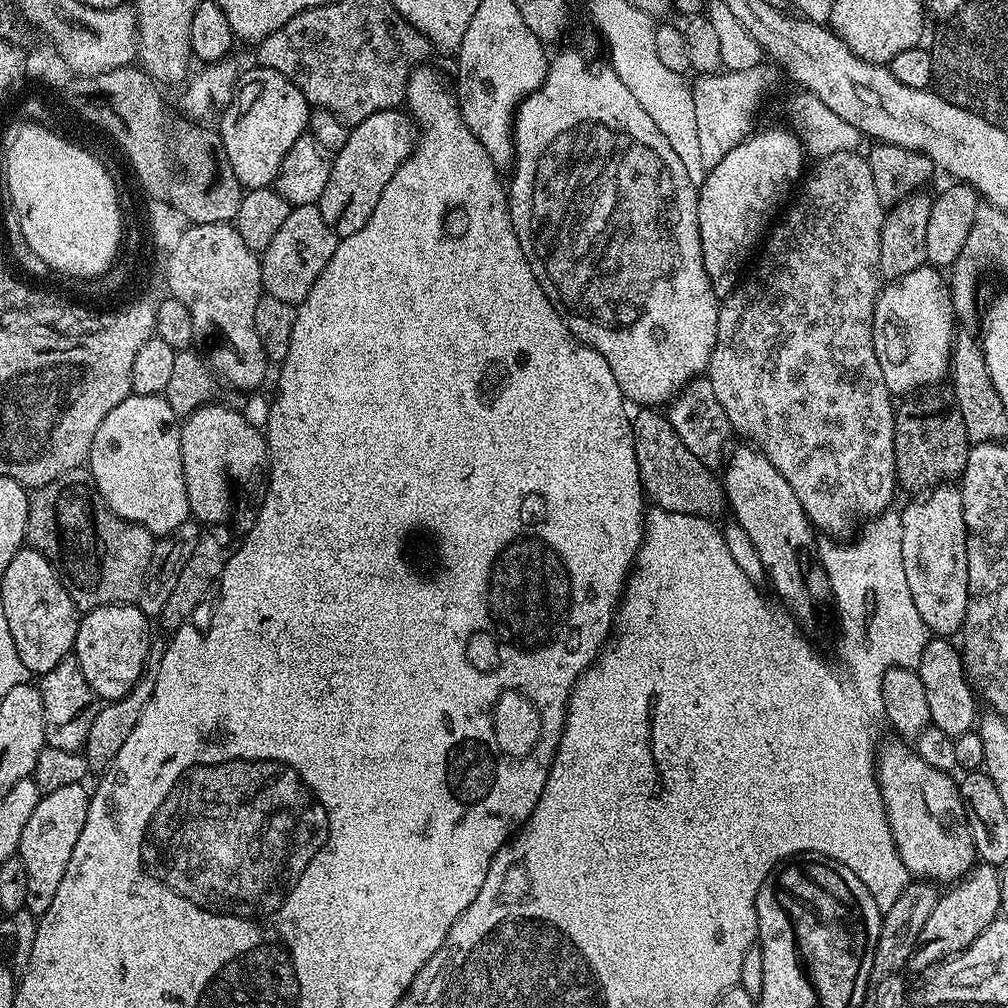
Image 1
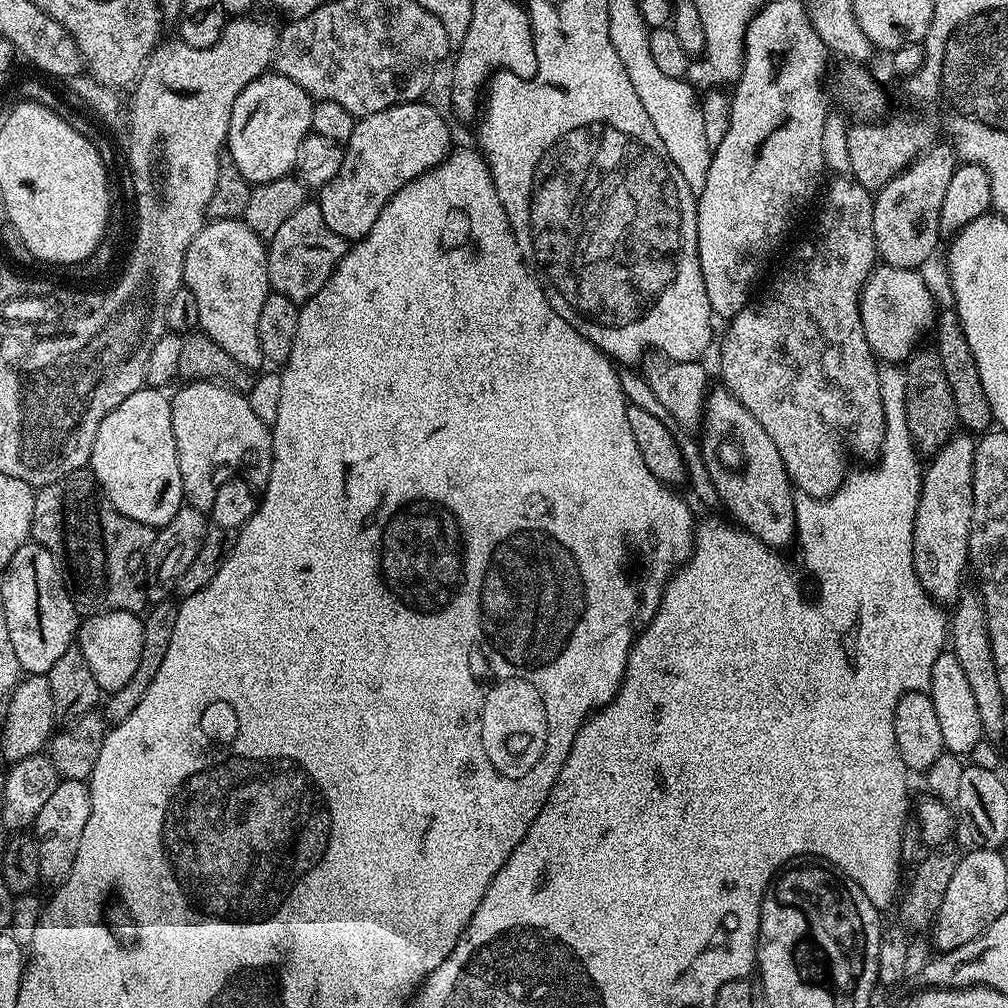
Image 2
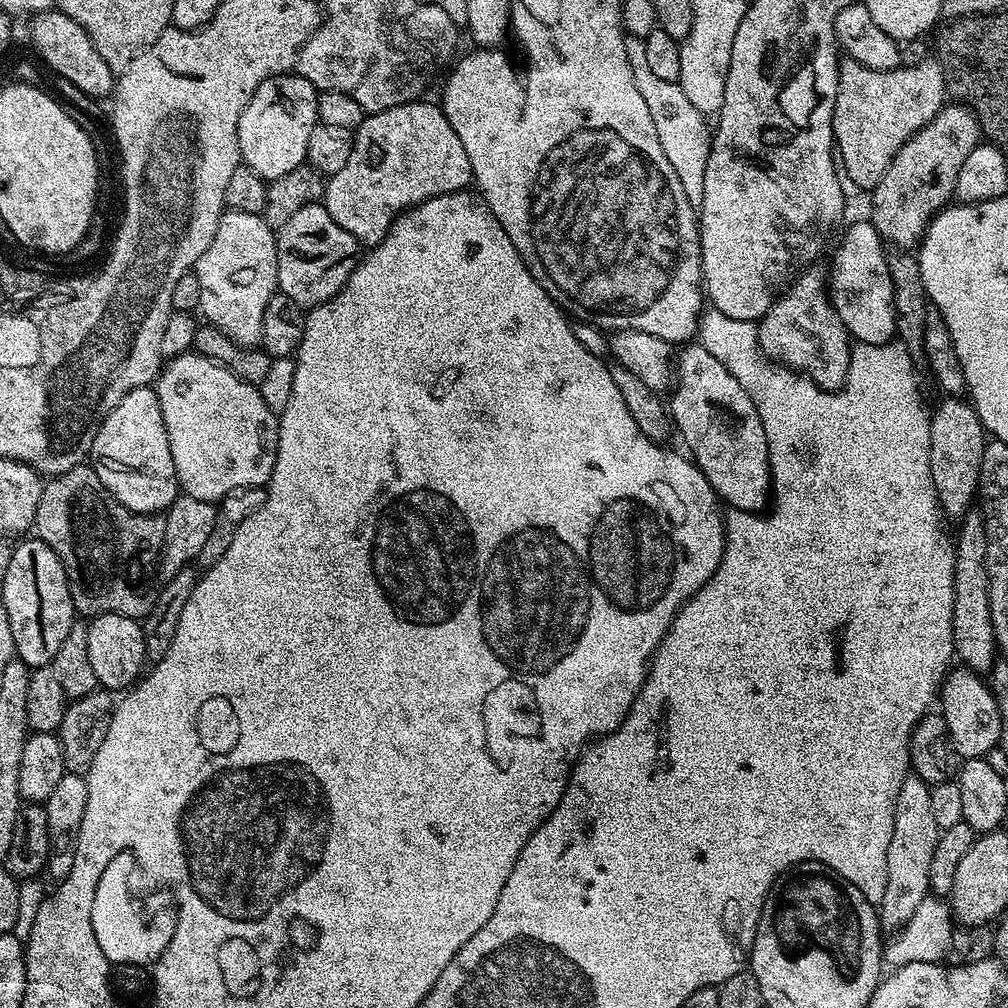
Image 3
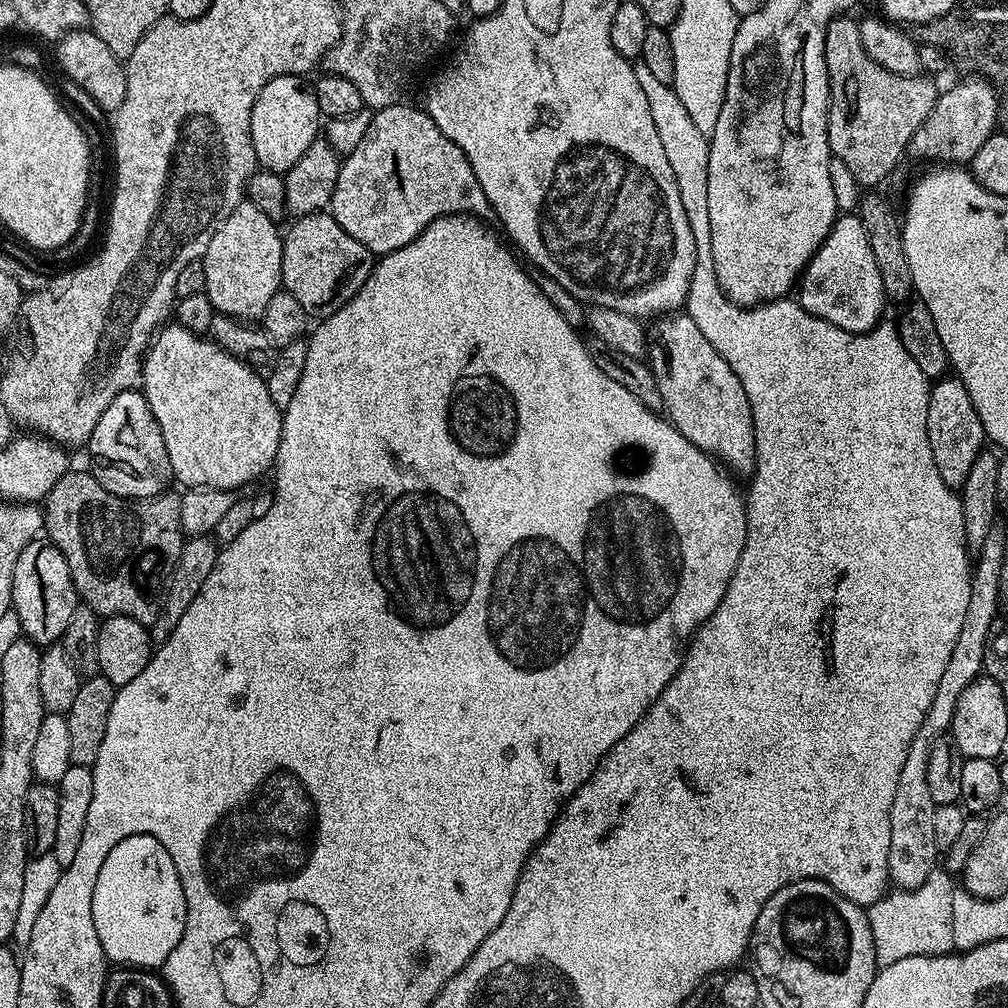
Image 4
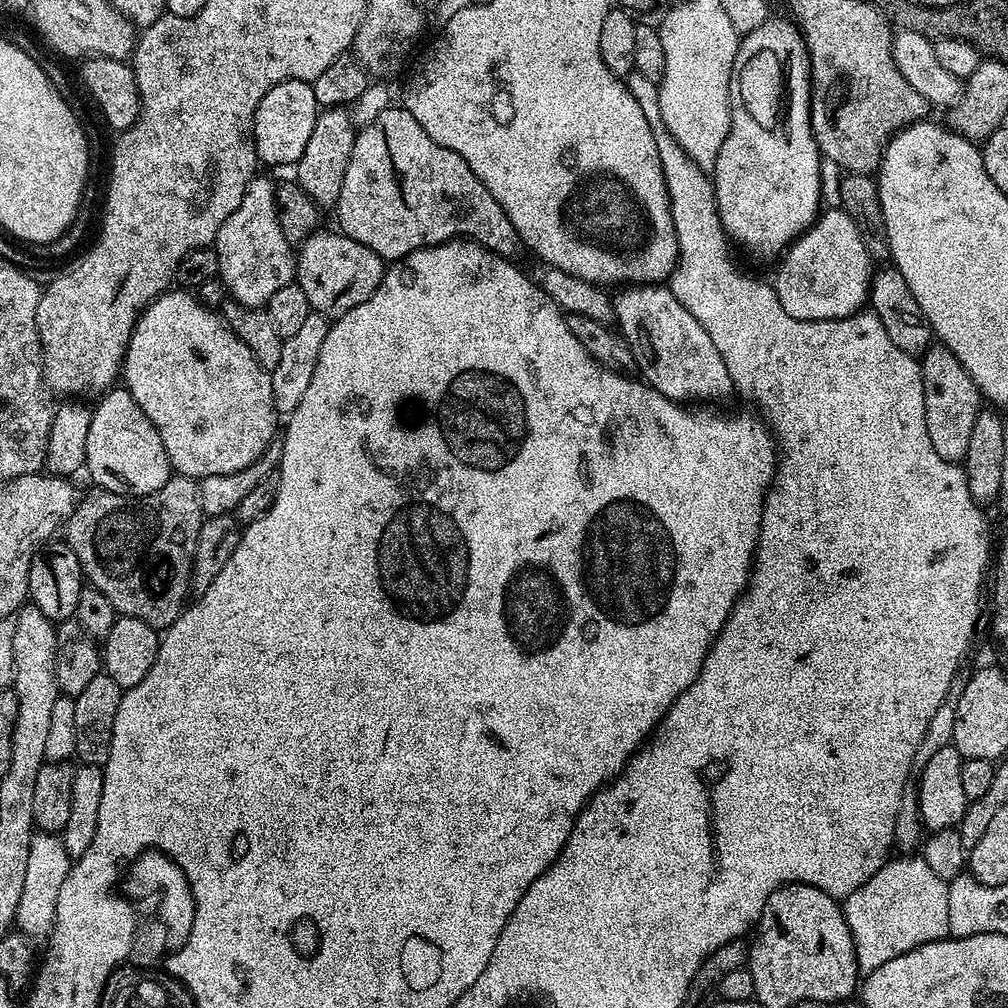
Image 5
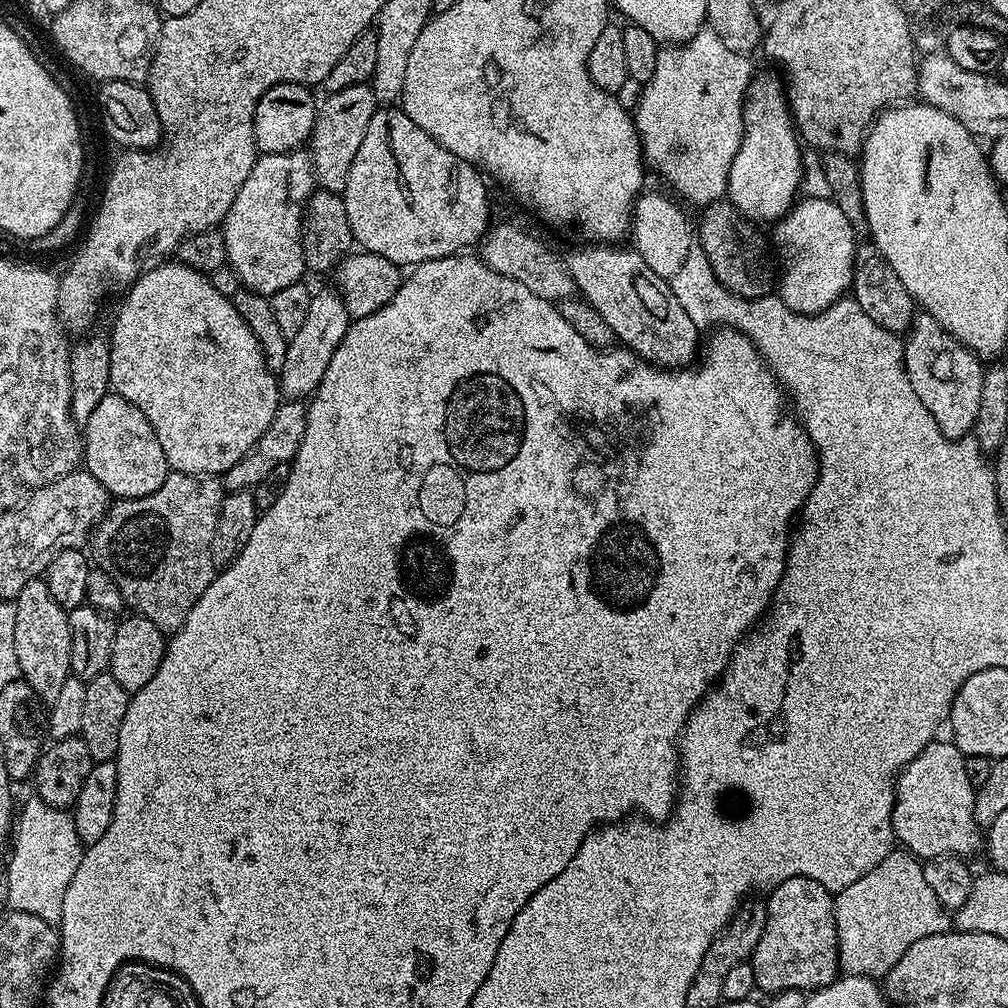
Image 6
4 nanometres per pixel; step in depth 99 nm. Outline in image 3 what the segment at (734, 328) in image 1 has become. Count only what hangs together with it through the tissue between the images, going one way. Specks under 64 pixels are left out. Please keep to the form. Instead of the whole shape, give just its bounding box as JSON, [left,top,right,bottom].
[756,266,853,390]

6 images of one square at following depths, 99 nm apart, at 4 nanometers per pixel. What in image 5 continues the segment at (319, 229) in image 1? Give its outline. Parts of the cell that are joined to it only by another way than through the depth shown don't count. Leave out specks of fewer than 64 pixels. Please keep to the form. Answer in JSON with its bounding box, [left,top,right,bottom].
[294,230,386,318]

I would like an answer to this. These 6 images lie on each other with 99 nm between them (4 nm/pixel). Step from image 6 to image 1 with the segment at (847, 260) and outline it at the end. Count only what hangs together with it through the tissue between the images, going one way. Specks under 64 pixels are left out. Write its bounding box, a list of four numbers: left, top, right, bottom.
[872,266,958,394]

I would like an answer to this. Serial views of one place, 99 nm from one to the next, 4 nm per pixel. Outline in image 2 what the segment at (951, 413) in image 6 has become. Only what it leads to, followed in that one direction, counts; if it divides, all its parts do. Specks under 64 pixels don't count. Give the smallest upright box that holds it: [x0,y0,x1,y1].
[914,434,976,606]

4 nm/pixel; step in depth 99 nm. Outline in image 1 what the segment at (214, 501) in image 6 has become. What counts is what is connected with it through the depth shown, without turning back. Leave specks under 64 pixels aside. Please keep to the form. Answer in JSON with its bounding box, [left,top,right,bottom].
[27,467,157,613]

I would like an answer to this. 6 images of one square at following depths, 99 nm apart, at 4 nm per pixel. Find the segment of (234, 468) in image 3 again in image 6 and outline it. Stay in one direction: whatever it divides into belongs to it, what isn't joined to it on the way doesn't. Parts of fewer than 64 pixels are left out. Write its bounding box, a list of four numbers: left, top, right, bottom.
[110,262,282,476]

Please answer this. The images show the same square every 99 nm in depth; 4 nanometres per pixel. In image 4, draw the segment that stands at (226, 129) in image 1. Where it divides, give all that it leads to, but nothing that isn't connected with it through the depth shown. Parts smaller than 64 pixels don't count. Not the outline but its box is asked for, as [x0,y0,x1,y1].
[250,76,322,172]

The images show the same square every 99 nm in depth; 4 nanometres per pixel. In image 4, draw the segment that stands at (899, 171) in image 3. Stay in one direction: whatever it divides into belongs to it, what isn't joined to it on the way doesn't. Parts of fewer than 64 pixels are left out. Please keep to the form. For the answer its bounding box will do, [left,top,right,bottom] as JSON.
[907,78,1000,166]

